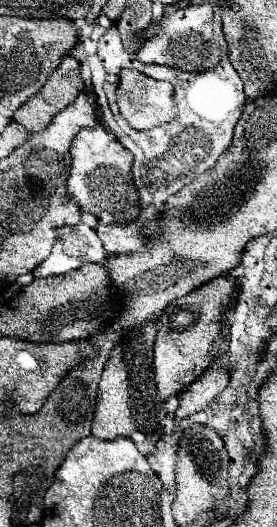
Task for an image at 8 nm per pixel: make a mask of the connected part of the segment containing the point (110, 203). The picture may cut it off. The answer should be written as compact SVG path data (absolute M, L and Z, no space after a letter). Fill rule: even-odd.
M103 125L85 127L77 133L77 137L71 143L71 161L73 165L67 179L69 201L75 201L81 211L95 215L105 225L127 225L137 219L141 203L131 175L133 155ZM123 207L129 209L123 211Z

